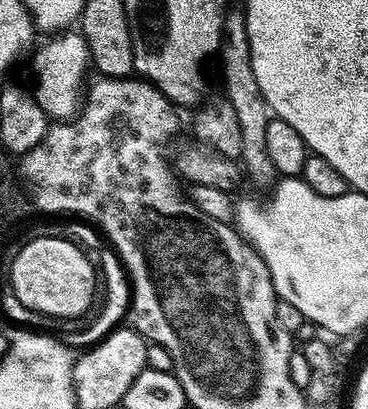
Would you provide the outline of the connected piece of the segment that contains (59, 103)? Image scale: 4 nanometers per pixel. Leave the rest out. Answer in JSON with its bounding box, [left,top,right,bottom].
[33,30,91,122]

